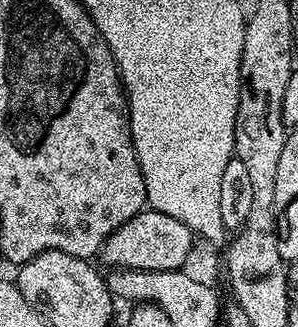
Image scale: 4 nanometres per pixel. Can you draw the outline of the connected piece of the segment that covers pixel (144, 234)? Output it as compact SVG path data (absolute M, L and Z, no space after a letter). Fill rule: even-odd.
M145 210L139 212L134 218L130 218L130 222L118 226L118 230L114 230L104 239L102 257L104 256L106 263L112 264L108 266L113 269L130 268L132 270L170 270L175 272L182 268L193 245L194 234L185 224L178 222L178 218L170 218L170 214Z

